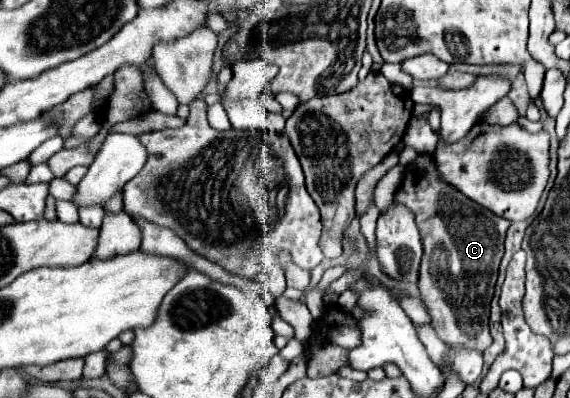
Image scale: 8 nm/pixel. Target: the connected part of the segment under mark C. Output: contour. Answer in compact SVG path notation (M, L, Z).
M419 154L407 168L395 202L415 214L423 240L419 290L429 308L437 336L451 348L485 352L491 346L489 302L503 258L503 240L509 220L495 216L441 180L431 154Z

